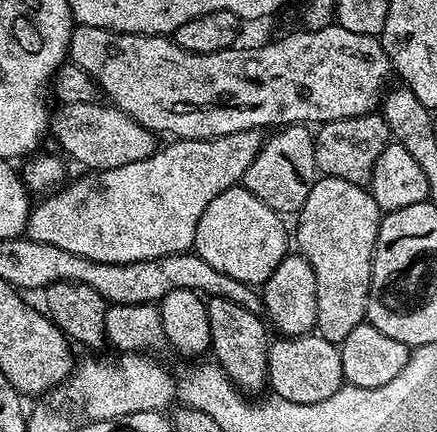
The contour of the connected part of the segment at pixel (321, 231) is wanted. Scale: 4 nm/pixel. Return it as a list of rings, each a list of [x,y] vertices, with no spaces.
[[[327,177],[317,178],[316,184],[310,189],[310,193],[304,202],[304,208],[298,213],[300,224],[297,225],[296,231],[294,227],[294,243],[298,246],[299,254],[303,255],[314,271],[314,281],[316,282],[316,300],[318,301],[318,309],[316,310],[316,325],[314,328],[315,334],[321,335],[326,341],[334,344],[341,344],[346,337],[350,337],[350,333],[358,324],[365,322],[368,314],[368,296],[372,286],[372,254],[376,251],[376,238],[378,237],[378,229],[382,212],[378,204],[374,201],[371,190],[365,189],[361,184],[351,183],[345,179],[330,179]]]

